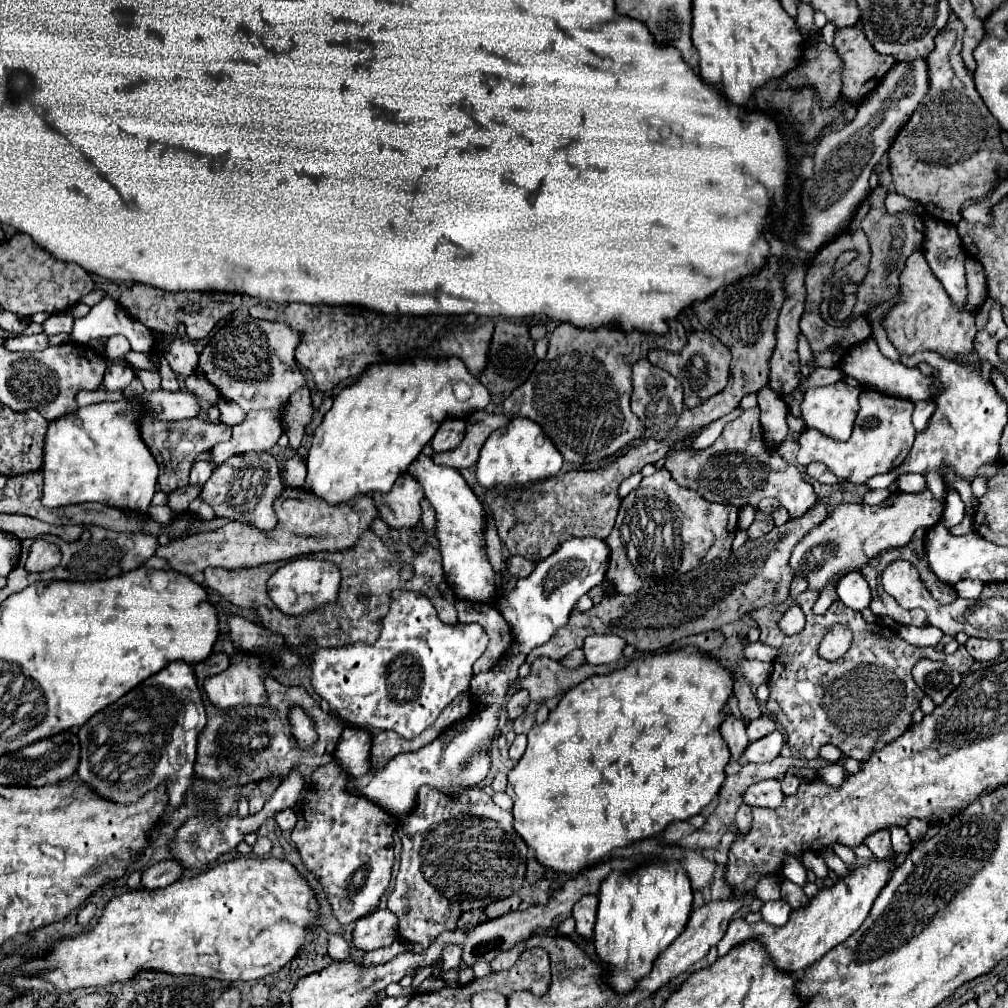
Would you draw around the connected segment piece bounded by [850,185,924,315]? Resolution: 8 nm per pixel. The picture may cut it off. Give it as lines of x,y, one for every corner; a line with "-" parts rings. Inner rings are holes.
878,185
876,189
870,191
866,201
860,205
854,221
850,223
850,229
862,229
870,241
872,249
872,263
870,263
870,273
866,279
860,283
858,293
856,293
856,305
852,309
852,315
864,315
872,303
880,305
884,301
890,301
898,293
898,277
900,271
904,269
904,261
910,253
918,251
924,241
924,221
920,215
912,211
902,211
896,215
890,215
884,207
884,199
890,189

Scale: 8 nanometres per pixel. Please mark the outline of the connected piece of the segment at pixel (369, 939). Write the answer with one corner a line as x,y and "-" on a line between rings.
378,909
370,917
364,917
354,925
352,943
358,951
388,947
396,941
396,927
398,917
388,909

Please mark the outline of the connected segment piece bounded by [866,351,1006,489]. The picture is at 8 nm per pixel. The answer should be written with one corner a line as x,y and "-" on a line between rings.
916,353
912,356
901,355
900,362
907,367
918,366
926,362
934,369
935,376
946,385
946,393
936,397
936,411
926,427
926,431
916,433
916,441
912,451
908,453
906,461
888,475
870,477
868,489
888,487
894,481
894,475
900,473
926,473
926,471
940,471
942,465
952,465
962,477
970,477
976,473
980,465
994,463
998,455
1000,435
1006,423
1006,401
998,395
994,385
986,381
980,369
968,369
966,365
958,365
954,361
944,359
938,353

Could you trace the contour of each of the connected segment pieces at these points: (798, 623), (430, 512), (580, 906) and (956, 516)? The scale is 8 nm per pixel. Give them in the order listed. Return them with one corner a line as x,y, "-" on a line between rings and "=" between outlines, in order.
798,605
790,607
790,609
784,613
784,617
782,617
782,621
780,621
780,629
782,629
786,635
794,635
794,633
800,633
800,631
804,629
804,613
802,613
802,609
800,609
=
422,499
422,523
424,523
424,529
428,533
434,533
434,523
436,523
436,513
434,513
434,507
430,505
428,499
=
586,895
574,905
574,919
576,919
576,933
584,939
592,937
594,923
596,923
596,909
598,909
598,897
=
950,489
950,495
946,499
946,509
944,509
944,515
942,515
942,525
946,529
952,529
954,525
958,525
964,517
964,503
960,501
960,495
956,493
956,489

